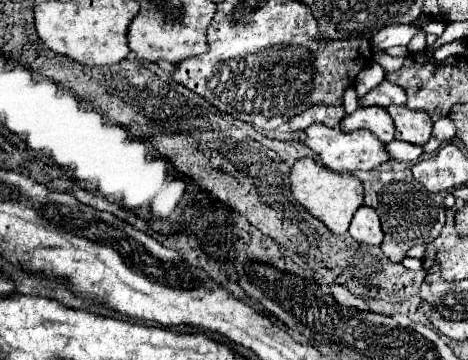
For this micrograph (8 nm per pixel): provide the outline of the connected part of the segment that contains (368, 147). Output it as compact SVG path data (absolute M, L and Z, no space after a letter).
M312 125L308 127L306 133L306 139L304 143L320 155L320 161L336 171L336 173L354 173L354 171L372 171L376 167L380 167L382 163L390 161L390 155L386 153L386 143L380 143L380 139L376 139L376 135L372 135L372 131L350 131L350 133L344 133L340 131L338 127L332 129L332 127L324 127L324 125Z

